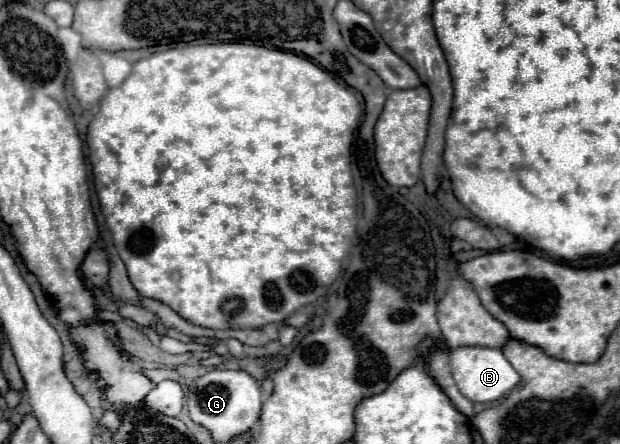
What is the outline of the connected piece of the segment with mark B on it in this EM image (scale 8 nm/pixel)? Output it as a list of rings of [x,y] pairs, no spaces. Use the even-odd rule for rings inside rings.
[[[458,347],[450,353],[450,367],[460,393],[476,403],[496,401],[514,389],[520,381],[520,375],[496,347]]]

